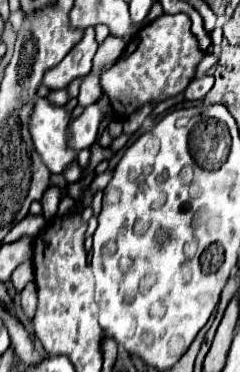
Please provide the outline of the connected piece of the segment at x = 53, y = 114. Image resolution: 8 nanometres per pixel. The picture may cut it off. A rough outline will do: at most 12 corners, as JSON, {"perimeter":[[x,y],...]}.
{"perimeter":[[37,98],[29,134],[43,164],[55,174],[77,156],[65,144],[71,116]]}

